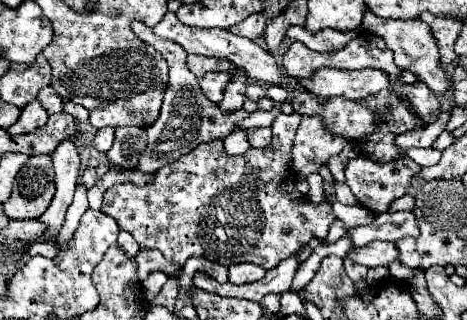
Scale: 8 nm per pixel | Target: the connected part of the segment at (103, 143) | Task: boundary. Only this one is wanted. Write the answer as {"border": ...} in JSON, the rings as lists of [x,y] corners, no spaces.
{"border":[[[104,127],[104,129],[100,129],[100,131],[96,133],[92,145],[94,145],[98,151],[104,151],[104,153],[106,153],[106,151],[112,147],[112,141],[114,141],[114,129],[112,129],[112,127]]]}

